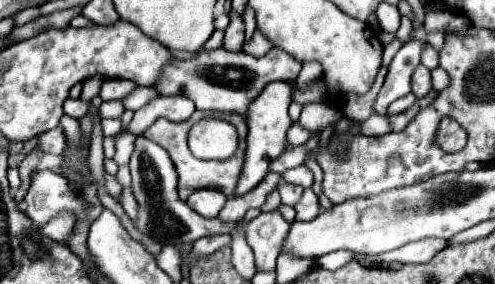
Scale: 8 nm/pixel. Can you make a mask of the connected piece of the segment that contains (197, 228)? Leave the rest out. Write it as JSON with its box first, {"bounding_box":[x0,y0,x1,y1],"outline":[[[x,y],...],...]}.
{"bounding_box":[131,135,235,245],"outline":[[[143,135],[135,141],[135,151],[131,155],[131,189],[139,203],[139,215],[135,221],[135,227],[139,233],[151,237],[153,241],[161,245],[181,245],[181,243],[193,243],[205,235],[217,235],[217,233],[231,233],[235,223],[221,223],[219,219],[205,219],[199,213],[195,213],[185,201],[177,195],[177,171],[169,157],[169,153],[145,139]]]}

